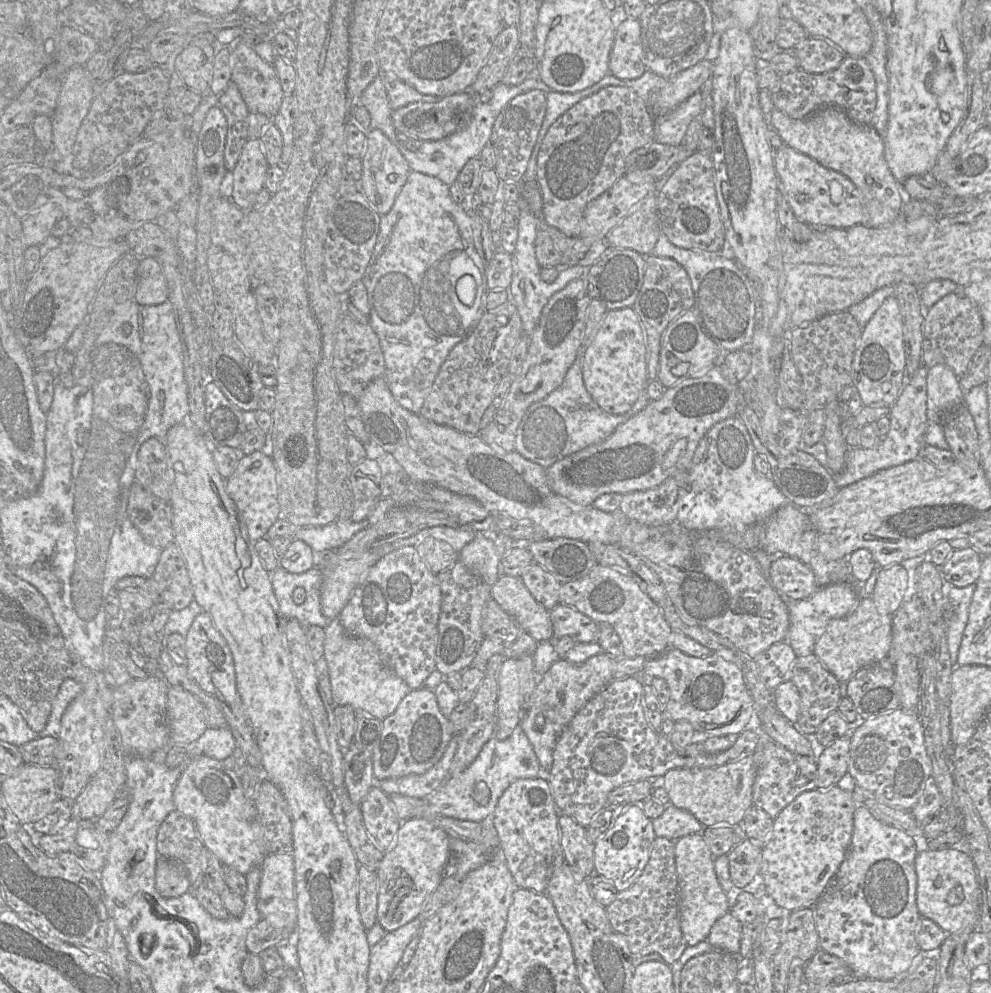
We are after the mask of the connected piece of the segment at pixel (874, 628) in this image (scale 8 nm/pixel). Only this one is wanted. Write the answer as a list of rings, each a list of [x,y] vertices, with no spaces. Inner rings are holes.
[[[861,597],[849,615],[829,621],[815,643],[814,655],[840,683],[847,682],[861,668],[887,656],[892,638],[891,623],[891,615],[880,613],[871,597]]]

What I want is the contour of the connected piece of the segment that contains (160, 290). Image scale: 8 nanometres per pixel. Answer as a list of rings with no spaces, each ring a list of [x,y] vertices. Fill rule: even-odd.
[[[141,258],[134,299],[141,305],[158,305],[168,300],[168,285],[157,258]]]

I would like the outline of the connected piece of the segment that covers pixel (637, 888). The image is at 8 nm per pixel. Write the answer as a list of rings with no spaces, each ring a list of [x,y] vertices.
[[[656,837],[641,876],[631,887],[618,892],[615,900],[606,907],[612,928],[626,938],[634,956],[657,953],[670,966],[680,958],[687,947],[680,926],[675,842],[665,837]]]

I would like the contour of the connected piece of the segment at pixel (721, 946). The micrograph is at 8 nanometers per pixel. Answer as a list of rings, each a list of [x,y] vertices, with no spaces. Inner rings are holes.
[[[727,911],[713,925],[707,941],[716,950],[730,955],[738,955],[740,951],[742,926],[743,924]]]

